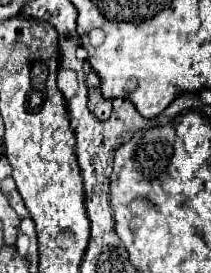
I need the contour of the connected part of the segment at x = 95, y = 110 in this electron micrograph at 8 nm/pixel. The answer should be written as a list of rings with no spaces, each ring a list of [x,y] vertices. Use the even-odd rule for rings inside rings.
[[[89,73],[85,83],[87,83],[87,89],[89,89],[89,111],[91,111],[91,115],[95,115],[99,121],[109,119],[109,115],[111,115],[111,101],[103,99],[99,77],[95,73]]]

